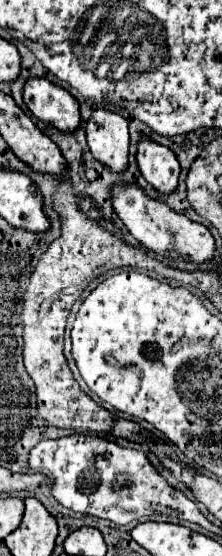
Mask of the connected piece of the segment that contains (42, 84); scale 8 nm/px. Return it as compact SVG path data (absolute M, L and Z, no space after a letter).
M29 78L23 88L23 102L43 122L73 132L79 126L79 102L65 88L47 78Z

